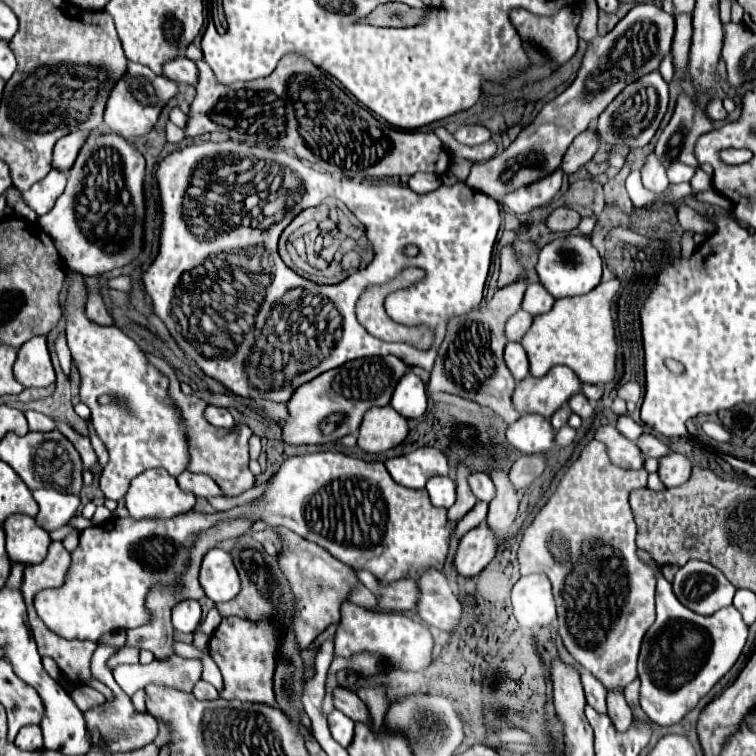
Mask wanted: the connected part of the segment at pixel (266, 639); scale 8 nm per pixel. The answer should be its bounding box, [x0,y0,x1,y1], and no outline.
[210,617,278,705]

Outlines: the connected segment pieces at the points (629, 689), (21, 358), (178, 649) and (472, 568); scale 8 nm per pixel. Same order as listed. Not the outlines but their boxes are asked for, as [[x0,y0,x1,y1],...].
[[624,679,640,708],[14,337,56,387],[172,641,200,657],[454,523,496,579]]

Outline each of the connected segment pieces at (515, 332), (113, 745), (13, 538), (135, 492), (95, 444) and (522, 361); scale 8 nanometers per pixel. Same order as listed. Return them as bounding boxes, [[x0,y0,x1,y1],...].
[[506,309,534,341],[84,685,158,751],[4,515,52,563],[124,469,196,519],[87,421,109,467],[504,343,530,381]]

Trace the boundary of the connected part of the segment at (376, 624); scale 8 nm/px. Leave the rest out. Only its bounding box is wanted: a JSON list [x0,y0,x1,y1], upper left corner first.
[334,601,432,671]

